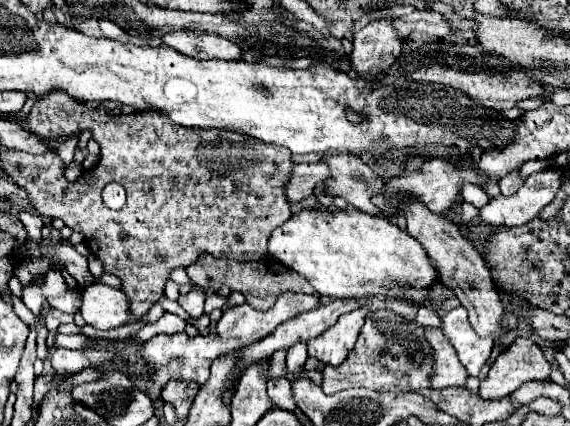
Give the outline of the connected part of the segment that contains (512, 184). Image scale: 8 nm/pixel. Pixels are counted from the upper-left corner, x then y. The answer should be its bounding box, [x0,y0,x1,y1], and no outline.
[501,170,523,196]

